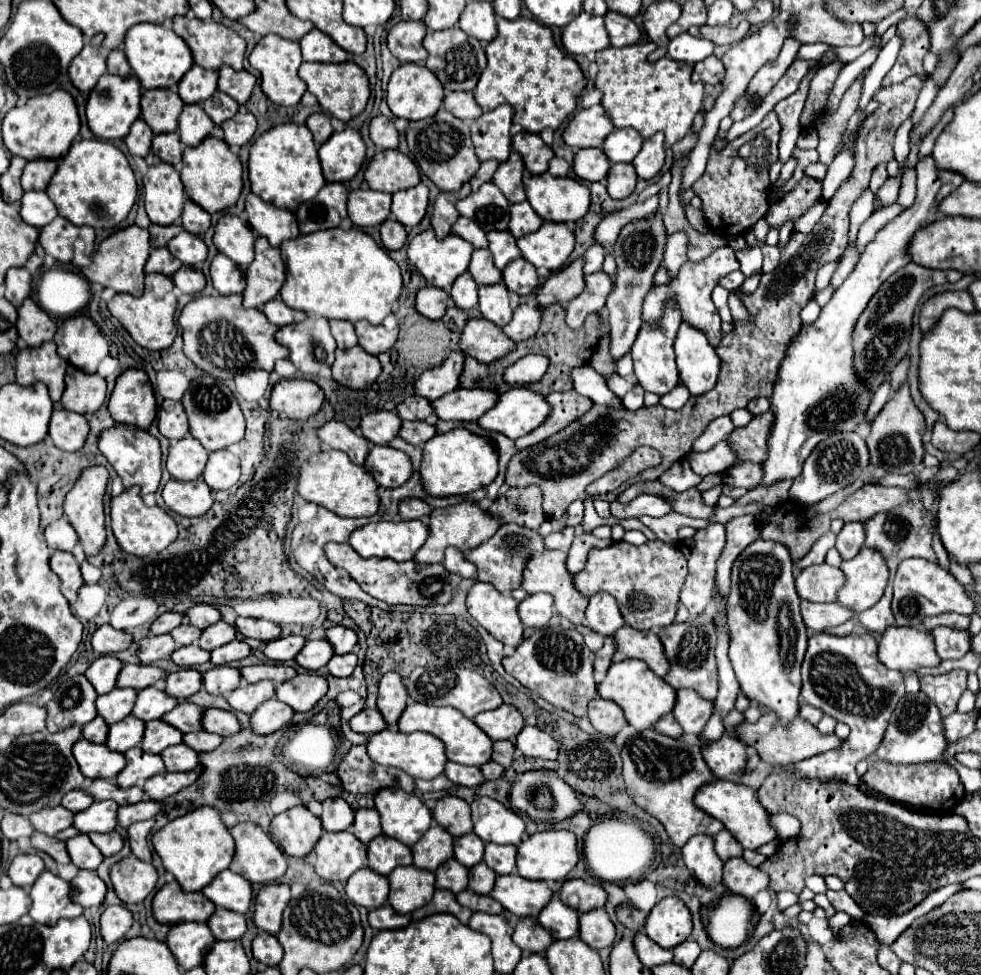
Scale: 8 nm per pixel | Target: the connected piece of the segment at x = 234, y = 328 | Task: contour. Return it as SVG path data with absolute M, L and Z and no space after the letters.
M199 295L189 301L179 315L179 327L183 331L181 337L185 341L185 355L199 369L217 379L233 379L235 375L251 369L273 371L277 359L289 357L287 347L281 347L275 341L275 333L279 327L269 323L263 311L245 309L241 301L241 295Z

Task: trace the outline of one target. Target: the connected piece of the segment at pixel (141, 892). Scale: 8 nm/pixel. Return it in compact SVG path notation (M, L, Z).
M129 855L111 867L111 883L115 895L125 903L141 903L157 883L157 871L151 863L143 863Z

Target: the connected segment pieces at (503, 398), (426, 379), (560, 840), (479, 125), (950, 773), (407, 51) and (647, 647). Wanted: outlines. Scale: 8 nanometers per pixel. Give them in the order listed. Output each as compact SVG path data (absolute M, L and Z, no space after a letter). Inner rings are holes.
M513 387L499 395L493 409L479 417L479 427L485 431L503 433L509 439L519 439L539 427L549 415L551 407L543 395L525 387Z
M453 351L447 355L443 365L423 371L413 385L415 395L421 395L429 401L435 401L435 399L443 397L445 393L457 389L459 375L463 369L463 359L465 359L465 355L461 351Z
M571 831L535 833L517 849L517 873L525 879L563 881L577 861L577 839Z
M501 105L493 111L483 113L471 123L471 139L479 161L497 159L505 161L511 153L511 117L513 107Z
M873 761L863 779L881 795L901 801L907 805L915 807L925 807L925 809L949 809L955 807L957 803L963 801L965 791L963 783L959 781L959 775L953 767L947 767L943 763L925 763L925 765L911 765L911 767L901 767L901 765L891 765L883 761Z
M399 21L387 35L387 47L401 63L423 63L427 59L427 51L423 49L425 33L423 21Z
M625 625L613 633L613 639L617 643L613 661L623 661L627 657L635 657L635 659L645 661L655 675L663 677L667 673L669 661L665 657L659 637L653 631L635 631L633 627Z

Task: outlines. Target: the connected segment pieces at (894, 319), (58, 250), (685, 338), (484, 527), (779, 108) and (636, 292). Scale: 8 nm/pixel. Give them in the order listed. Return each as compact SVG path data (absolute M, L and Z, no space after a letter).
M907 263L901 267L883 287L873 295L867 309L857 319L857 327L853 329L853 367L857 369L857 379L875 391L891 373L891 369L905 357L909 349L911 337L911 319L921 295L933 287L947 281L959 281L963 277L961 271L939 271L939 269L925 269L915 263Z
M57 217L49 225L45 225L39 235L39 243L45 249L45 253L51 255L59 263L71 263L77 239L81 239L85 243L83 253L91 255L93 245L95 245L95 231L89 225L77 227L77 225L69 223L67 219Z
M683 321L677 331L673 349L677 355L679 379L687 385L689 393L701 395L711 391L719 375L721 359L705 335Z
M463 501L463 503L457 503L453 507L445 507L445 509L435 509L435 511L431 511L429 537L413 559L419 563L441 563L447 547L457 547L459 551L475 549L477 545L487 541L491 535L495 535L499 525L501 523L495 517L491 517L489 513L485 513L483 509L479 509L471 501Z
M811 71L799 85L799 89L781 99L777 105L775 105L775 113L779 117L779 123L781 123L781 139L779 139L779 159L785 163L793 149L795 149L795 141L801 133L801 125L799 125L799 117L801 117L801 111L803 111L803 105L805 105L805 99L807 99L807 91L809 91L809 81L813 79L815 71Z
M655 215L653 219L639 219L635 223L629 223L621 229L621 235L615 243L613 257L617 261L617 279L615 287L607 299L607 311L609 311L609 353L615 361L619 361L623 355L631 351L633 341L637 339L639 327L641 327L641 305L647 295L647 291L653 287L653 275L661 265L663 251L665 251L665 227L661 215Z

